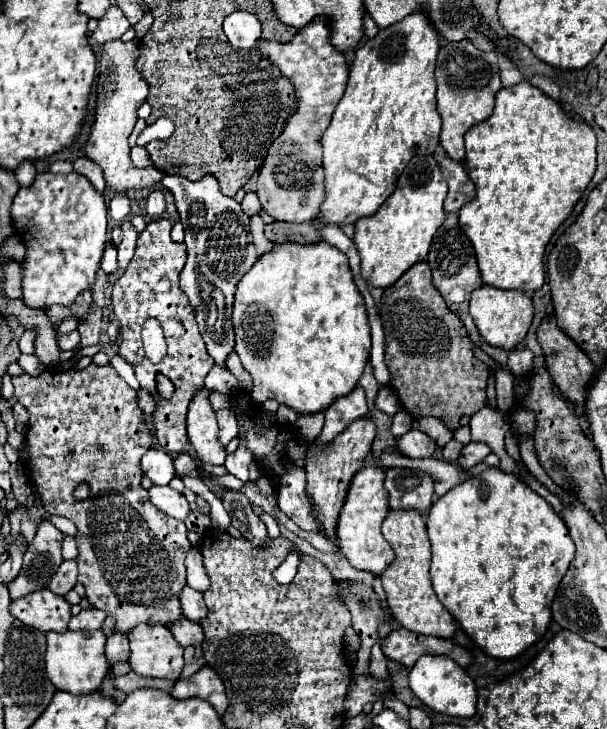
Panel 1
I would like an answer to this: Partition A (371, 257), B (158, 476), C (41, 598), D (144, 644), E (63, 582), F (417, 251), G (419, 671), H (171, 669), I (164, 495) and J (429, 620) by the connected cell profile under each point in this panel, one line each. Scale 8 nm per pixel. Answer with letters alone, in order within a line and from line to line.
A F
B
C
D H
E
G
I
J

